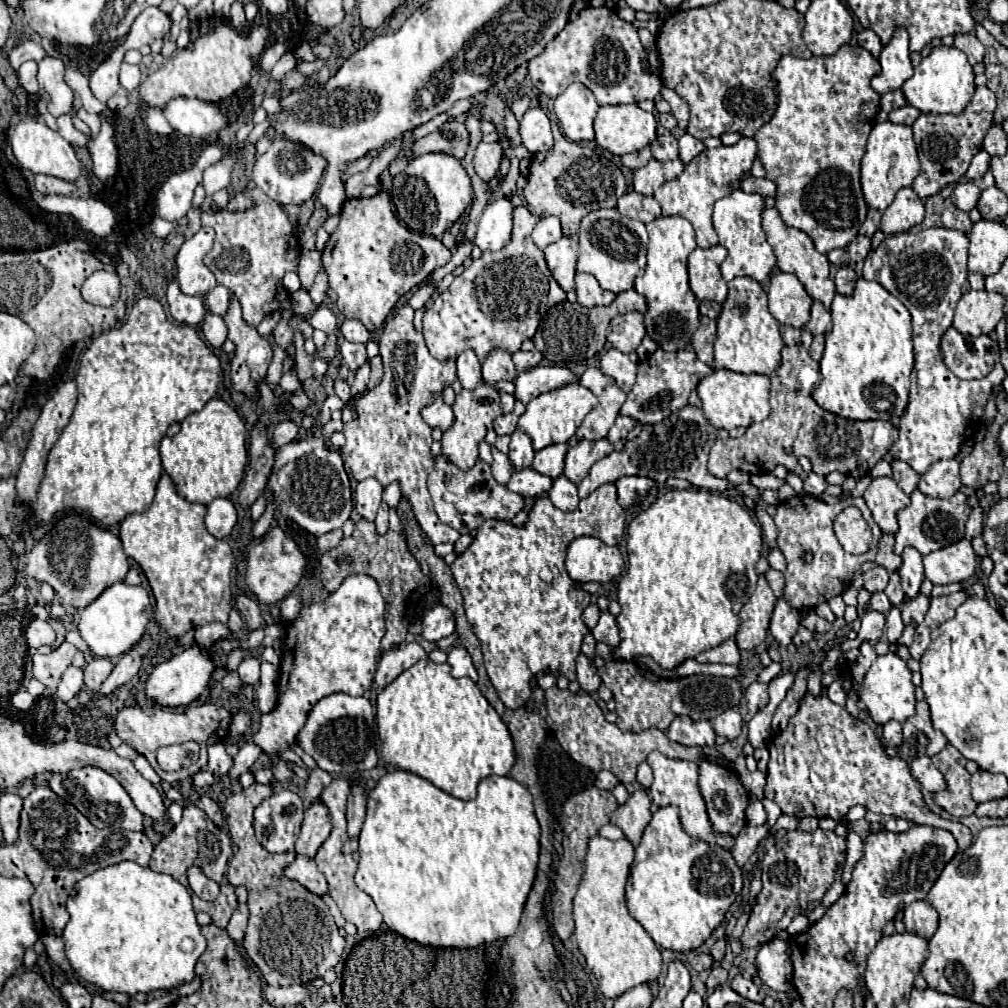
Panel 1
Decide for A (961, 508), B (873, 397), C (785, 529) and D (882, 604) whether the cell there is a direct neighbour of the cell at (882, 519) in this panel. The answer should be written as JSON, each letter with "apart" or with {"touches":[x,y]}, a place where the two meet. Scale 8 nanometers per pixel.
{"A":{"touches":[897,514]},"B":"apart","C":{"touches":[872,515]},"D":"apart"}

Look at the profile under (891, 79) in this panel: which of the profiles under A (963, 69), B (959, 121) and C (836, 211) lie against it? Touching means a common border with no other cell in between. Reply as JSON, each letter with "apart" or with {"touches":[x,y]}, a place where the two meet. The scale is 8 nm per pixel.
{"A":{"touches":[908,78]},"B":"apart","C":{"touches":[873,76]}}

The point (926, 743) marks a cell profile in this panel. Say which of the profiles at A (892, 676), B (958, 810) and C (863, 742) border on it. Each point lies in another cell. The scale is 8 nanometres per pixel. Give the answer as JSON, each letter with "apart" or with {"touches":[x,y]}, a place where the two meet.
{"A":{"touches":[912,715]},"B":{"touches":[940,751]},"C":{"touches":[904,757]}}

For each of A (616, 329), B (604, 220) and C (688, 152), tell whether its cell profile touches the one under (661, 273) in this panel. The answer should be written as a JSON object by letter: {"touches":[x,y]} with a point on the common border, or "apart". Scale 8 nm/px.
{"A":{"touches":[644,324]},"B":{"touches":[645,256]},"C":"apart"}

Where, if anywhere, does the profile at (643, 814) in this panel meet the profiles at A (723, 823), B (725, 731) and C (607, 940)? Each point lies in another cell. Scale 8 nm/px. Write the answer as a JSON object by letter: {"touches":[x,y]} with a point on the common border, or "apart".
{"A":"apart","B":"apart","C":{"touches":[629,841]}}

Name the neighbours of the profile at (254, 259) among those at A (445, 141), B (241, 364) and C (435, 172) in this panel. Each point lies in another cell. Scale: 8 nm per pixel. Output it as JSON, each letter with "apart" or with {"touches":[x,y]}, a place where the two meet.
{"A":"apart","B":{"touches":[241,310]},"C":"apart"}

